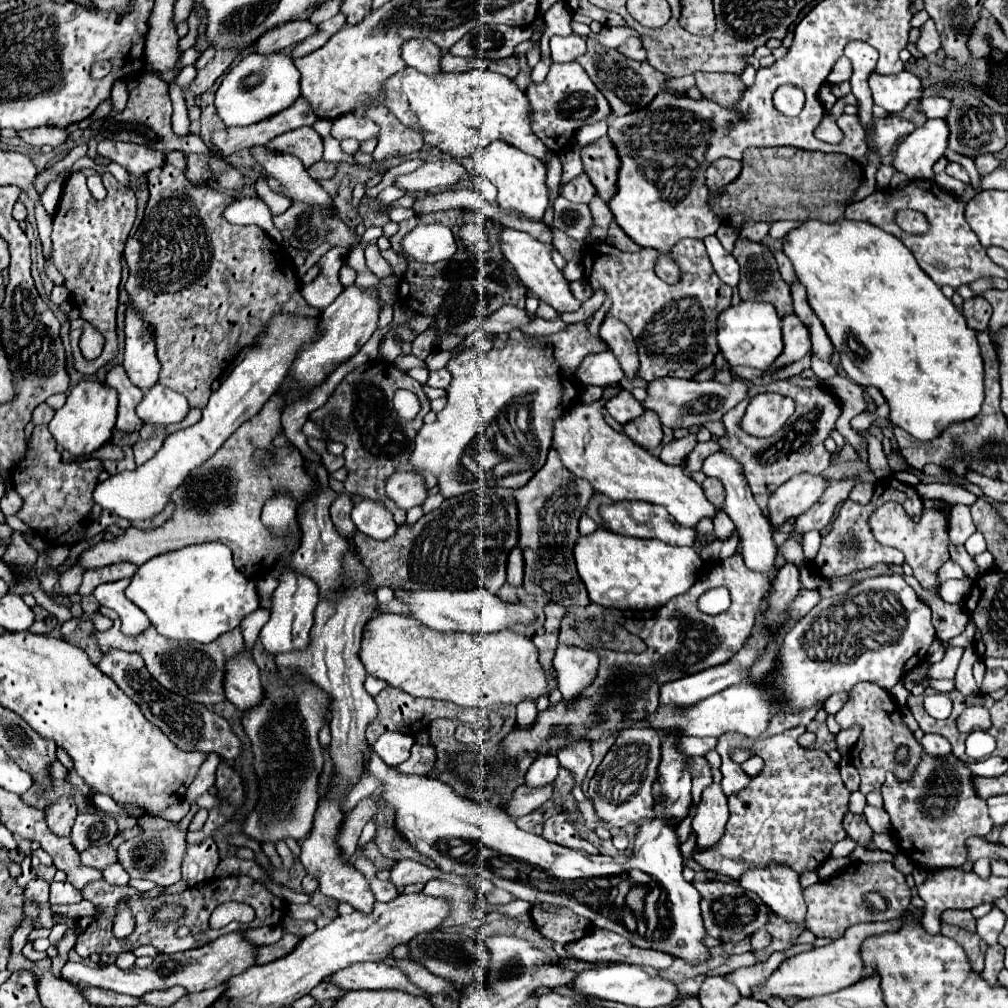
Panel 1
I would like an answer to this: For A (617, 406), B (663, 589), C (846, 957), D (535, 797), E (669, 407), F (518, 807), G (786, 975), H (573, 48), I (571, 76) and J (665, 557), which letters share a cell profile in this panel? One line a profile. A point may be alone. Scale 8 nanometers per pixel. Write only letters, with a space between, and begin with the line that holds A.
A
B J
C G
D F
E
H
I

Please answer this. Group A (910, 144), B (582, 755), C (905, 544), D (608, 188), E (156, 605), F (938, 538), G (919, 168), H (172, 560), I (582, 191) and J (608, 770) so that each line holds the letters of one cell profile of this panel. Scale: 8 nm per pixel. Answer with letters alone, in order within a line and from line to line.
A G
B
C F
D
E H
I
J

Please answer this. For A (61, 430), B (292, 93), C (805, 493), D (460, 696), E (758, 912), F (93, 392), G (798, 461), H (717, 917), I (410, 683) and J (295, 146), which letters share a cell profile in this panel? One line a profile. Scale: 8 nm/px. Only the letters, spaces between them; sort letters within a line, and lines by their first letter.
A F
B
C
D I
E H
G
J

